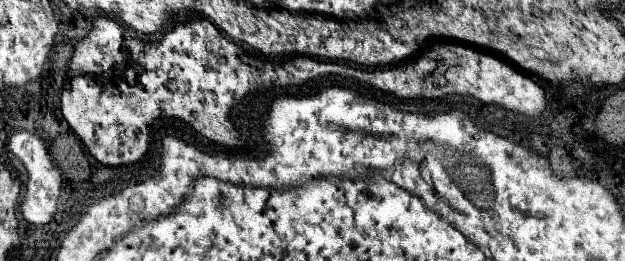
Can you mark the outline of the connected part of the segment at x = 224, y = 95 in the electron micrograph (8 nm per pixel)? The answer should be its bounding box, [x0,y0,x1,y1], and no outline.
[61,17,261,166]

